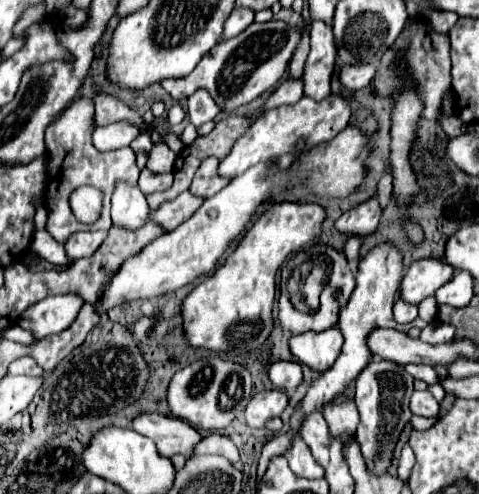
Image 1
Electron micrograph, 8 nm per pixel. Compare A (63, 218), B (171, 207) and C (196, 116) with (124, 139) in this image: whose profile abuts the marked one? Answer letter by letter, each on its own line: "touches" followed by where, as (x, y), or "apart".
A: touches (104, 151)
B: apart
C: apart

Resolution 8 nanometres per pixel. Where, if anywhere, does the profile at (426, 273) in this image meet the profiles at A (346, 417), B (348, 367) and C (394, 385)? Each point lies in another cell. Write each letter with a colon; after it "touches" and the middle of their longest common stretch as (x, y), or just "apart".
A: apart
B: touches (401, 279)
C: apart

